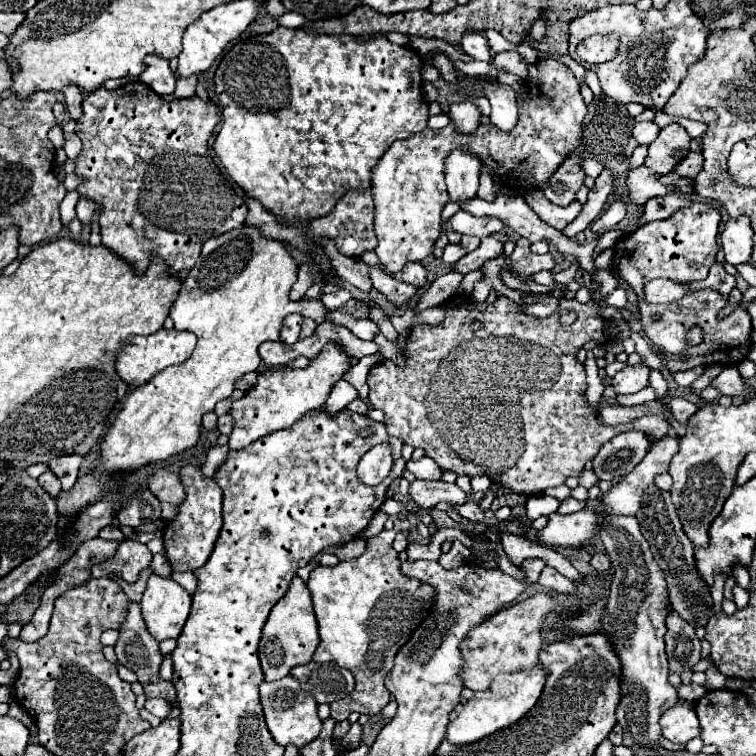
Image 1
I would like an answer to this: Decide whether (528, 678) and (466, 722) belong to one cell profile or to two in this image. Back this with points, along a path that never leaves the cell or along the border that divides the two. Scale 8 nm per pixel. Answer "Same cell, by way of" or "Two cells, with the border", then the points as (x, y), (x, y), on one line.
Same cell, by way of (506, 711), (474, 723)

